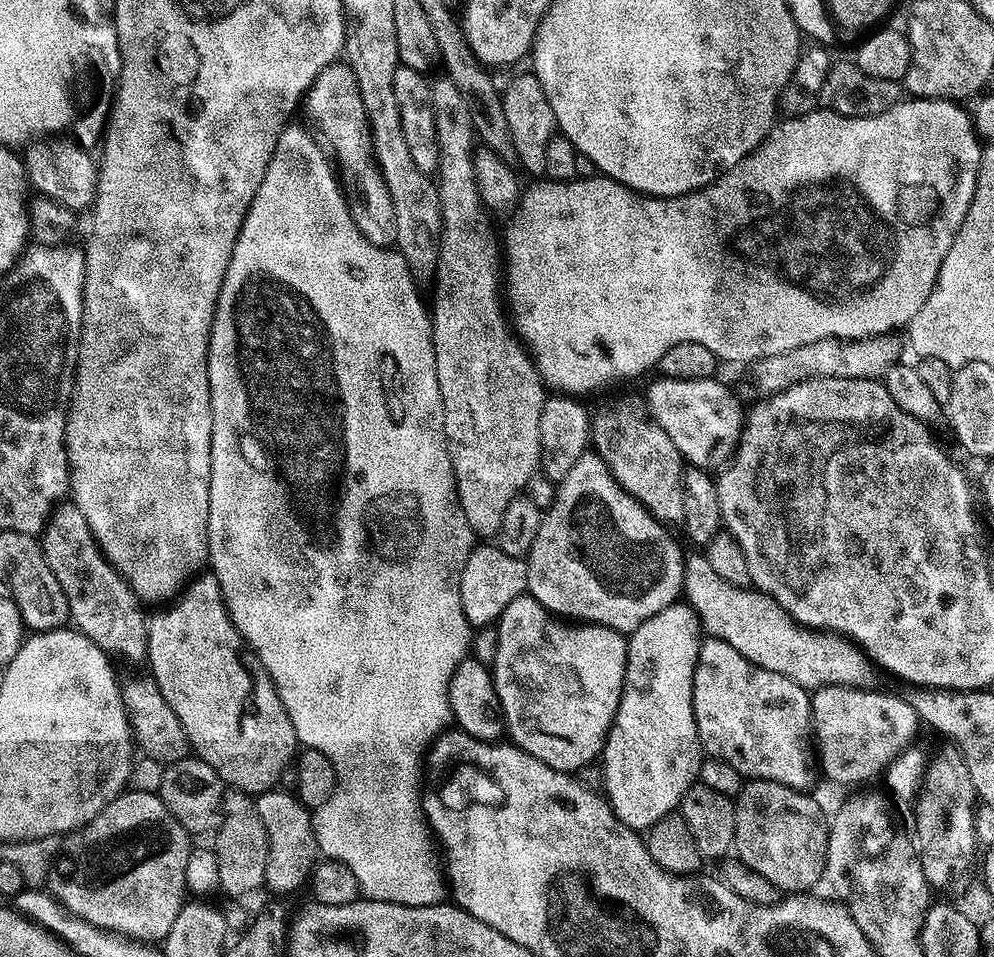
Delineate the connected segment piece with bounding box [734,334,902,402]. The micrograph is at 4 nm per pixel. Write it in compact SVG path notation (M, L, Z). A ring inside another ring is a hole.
M885 334L883 336L870 336L866 340L838 340L829 338L819 340L818 342L810 342L804 346L794 346L792 350L782 350L781 353L770 354L761 360L751 361L747 365L748 377L734 384L734 391L741 401L752 402L757 398L767 398L778 394L782 390L786 390L790 386L794 386L798 382L806 382L807 380L817 380L818 378L856 378L874 380L882 378L892 368L893 364L901 359L900 344L902 348L902 340L899 335Z

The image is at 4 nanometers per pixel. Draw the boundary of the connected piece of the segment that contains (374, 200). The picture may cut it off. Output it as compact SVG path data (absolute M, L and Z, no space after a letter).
M331 62L325 65L309 85L306 95L302 100L302 108L308 111L308 116L328 135L328 140L336 144L336 156L340 159L340 168L348 175L348 180L352 183L352 193L347 193L346 199L352 210L352 218L356 221L358 230L371 244L388 246L396 239L394 230L394 206L388 193L388 187L384 181L383 174L376 167L374 153L372 150L372 133L368 131L368 115L364 112L364 103L360 97L360 91L356 85L356 75L347 63Z

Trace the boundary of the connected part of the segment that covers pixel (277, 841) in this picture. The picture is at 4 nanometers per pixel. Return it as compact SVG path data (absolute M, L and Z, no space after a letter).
M269 790L255 797L258 818L266 826L268 861L264 882L267 891L296 892L307 885L318 863L318 849L312 829L312 812L305 808L299 796L288 790Z

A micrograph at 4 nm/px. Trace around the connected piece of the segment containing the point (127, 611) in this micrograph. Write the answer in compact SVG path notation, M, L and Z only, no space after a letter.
M75 510L53 511L42 533L42 547L46 562L54 578L58 578L58 586L68 603L71 623L85 636L90 637L102 651L109 654L117 652L118 655L125 656L128 660L143 661L148 654L148 624L146 616L144 620L143 614L140 613L141 601L137 600L132 587L117 574L115 566L100 551L94 534L82 518L82 514Z

